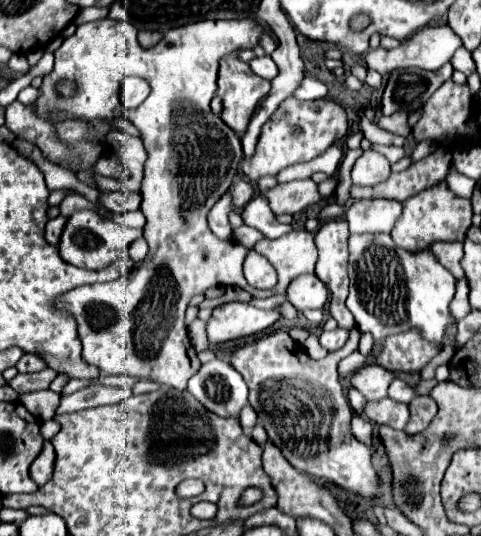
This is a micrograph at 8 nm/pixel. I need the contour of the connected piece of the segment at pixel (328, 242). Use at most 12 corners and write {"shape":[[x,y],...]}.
{"shape":[[348,222],[316,232],[316,276],[330,290],[330,316],[352,330],[348,296]]}

